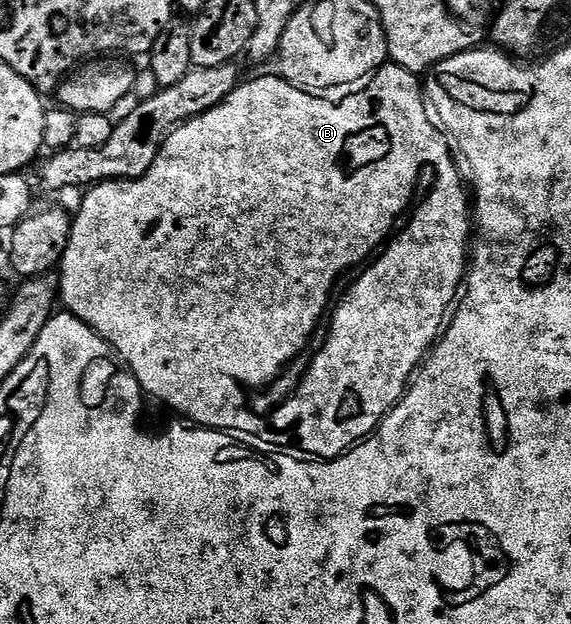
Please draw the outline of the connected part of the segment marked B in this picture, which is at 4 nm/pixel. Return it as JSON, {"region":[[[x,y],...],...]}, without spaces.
{"region":[[[387,61],[365,80],[362,88],[366,88],[363,91],[351,90],[351,95],[344,96],[339,103],[333,103],[330,99],[321,99],[323,96],[318,93],[307,93],[284,78],[274,75],[273,77],[266,75],[263,79],[252,80],[251,83],[243,81],[220,105],[208,109],[208,113],[181,123],[162,142],[162,148],[156,161],[152,161],[152,169],[148,169],[148,173],[144,173],[144,177],[109,179],[106,183],[94,184],[83,194],[86,196],[83,197],[82,204],[78,207],[78,215],[76,211],[73,216],[70,224],[68,249],[60,264],[60,272],[62,271],[60,303],[61,306],[62,303],[66,306],[63,308],[69,314],[75,315],[80,321],[87,323],[103,341],[109,343],[114,349],[114,354],[122,360],[126,370],[134,374],[136,381],[142,386],[143,392],[149,398],[151,395],[152,398],[159,399],[164,406],[171,407],[178,414],[175,416],[189,421],[191,424],[207,428],[214,433],[225,433],[231,437],[241,437],[243,440],[255,439],[258,443],[267,443],[266,447],[270,449],[293,449],[303,456],[313,457],[318,461],[336,459],[339,455],[346,454],[351,447],[361,443],[367,435],[372,435],[377,431],[379,425],[382,424],[383,417],[398,404],[398,400],[410,386],[414,372],[422,366],[423,359],[430,354],[430,348],[438,342],[444,330],[444,324],[459,298],[460,288],[468,275],[468,252],[472,247],[472,199],[468,194],[467,184],[464,182],[463,172],[452,154],[451,144],[441,126],[435,122],[428,110],[423,80],[415,72]]]}

